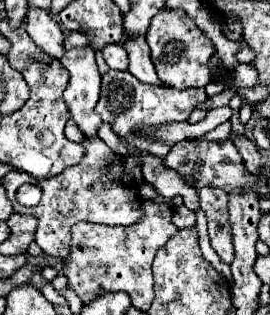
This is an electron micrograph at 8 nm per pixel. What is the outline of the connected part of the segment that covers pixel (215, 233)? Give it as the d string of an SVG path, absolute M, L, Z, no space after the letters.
M206 186L204 190L200 190L200 206L208 220L208 236L212 248L218 252L222 262L232 264L234 246L228 220L228 194L220 188Z

